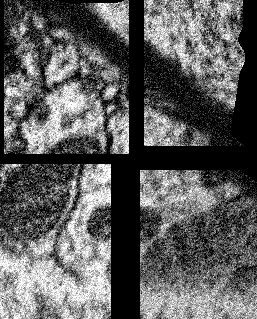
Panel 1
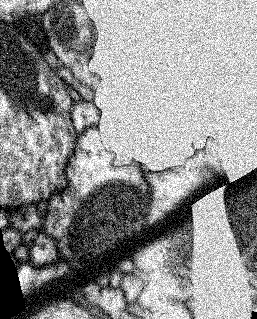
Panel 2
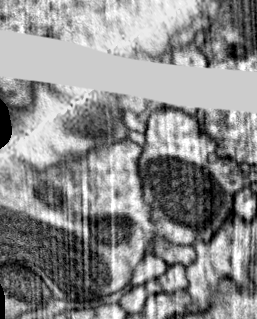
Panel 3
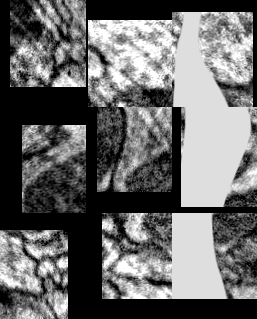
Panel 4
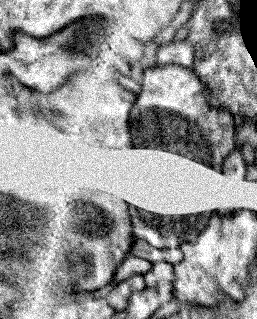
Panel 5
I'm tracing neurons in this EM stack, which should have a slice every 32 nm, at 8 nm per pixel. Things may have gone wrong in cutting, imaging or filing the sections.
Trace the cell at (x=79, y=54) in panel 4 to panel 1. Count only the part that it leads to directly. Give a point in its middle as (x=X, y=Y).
(x=63, y=65)

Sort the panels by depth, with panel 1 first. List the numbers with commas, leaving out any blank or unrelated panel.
1, 3, 2, 5, 4

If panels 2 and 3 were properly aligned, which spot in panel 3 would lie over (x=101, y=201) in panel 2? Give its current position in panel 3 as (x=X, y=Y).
(x=182, y=169)

